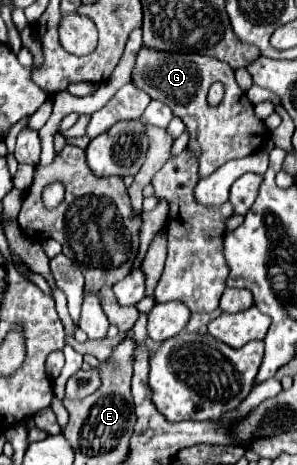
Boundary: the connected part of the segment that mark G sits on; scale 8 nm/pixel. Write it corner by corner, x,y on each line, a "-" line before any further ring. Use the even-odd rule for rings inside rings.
141,47
133,67
133,83
145,89
151,99
169,105
173,115
185,123
185,131
189,133
187,149
199,161
199,177
209,177
227,161
241,159
259,151
267,137
271,137
271,133
267,135
263,121
255,117
253,105
245,91
241,91
235,83
233,69
213,57
199,53
157,53
-
215,81
225,85
225,99
217,107
209,107
207,91

